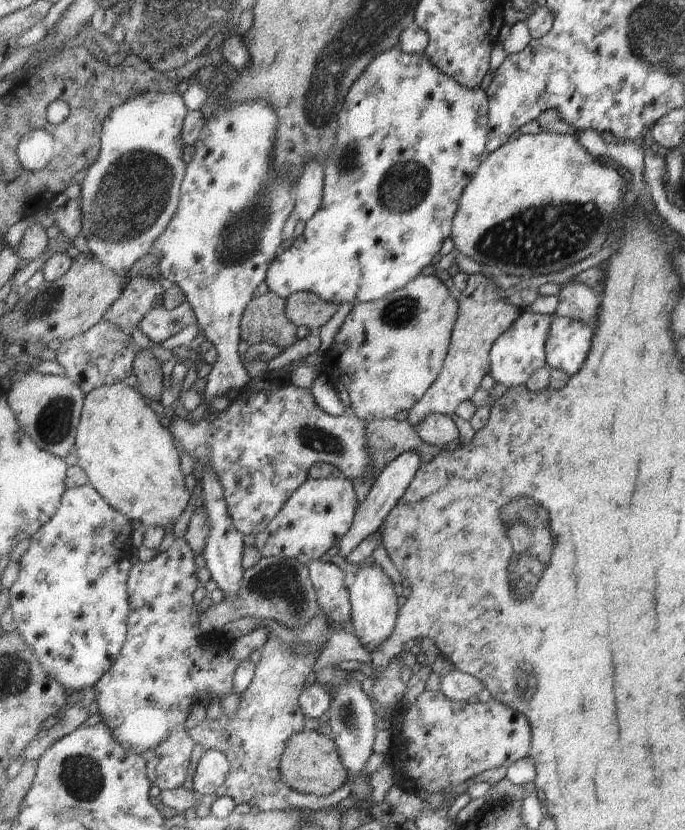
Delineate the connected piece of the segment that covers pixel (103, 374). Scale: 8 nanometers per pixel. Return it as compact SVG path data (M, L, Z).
M103 320L86 334L63 341L57 350L57 362L65 368L68 377L87 396L104 385L124 383L134 372L134 361L138 356L135 340L122 332L114 323Z

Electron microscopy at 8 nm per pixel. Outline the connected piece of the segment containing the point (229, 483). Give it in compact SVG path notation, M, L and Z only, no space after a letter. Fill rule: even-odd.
M281 382L277 384L277 390L268 390L265 392L253 392L249 388L243 388L241 392L241 398L237 402L231 402L229 406L219 412L209 411L208 414L204 414L203 418L193 424L189 422L186 416L185 418L178 418L172 416L170 419L170 425L168 430L172 433L174 440L176 441L176 448L180 453L186 454L191 457L193 466L201 465L201 467L208 467L221 482L224 489L224 496L228 505L228 510L235 524L237 530L243 535L252 534L254 536L265 532L269 528L269 524L281 513L281 510L285 507L285 504L293 497L293 494L310 479L310 469L316 466L318 463L328 463L341 470L344 478L350 479L354 482L355 479L368 475L370 468L370 453L368 452L368 441L366 440L366 424L360 417L357 417L353 412L346 413L344 416L332 416L325 412L325 410L316 402L316 397L309 388L302 388L297 385L288 384L288 382Z

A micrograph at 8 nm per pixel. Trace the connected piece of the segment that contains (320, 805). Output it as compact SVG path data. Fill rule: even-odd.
M319 610L319 615L316 618L313 618L308 624L301 627L289 627L275 620L267 620L265 626L271 626L271 629L269 629L269 640L267 640L265 647L261 650L262 656L256 664L254 677L247 690L243 692L236 711L228 716L221 715L219 719L214 721L205 720L199 726L190 729L189 734L194 739L194 742L201 745L204 750L214 749L222 751L232 765L227 782L215 794L216 796L231 797L237 805L241 803L247 803L249 806L255 805L260 811L287 811L289 808L293 808L315 812L331 808L343 798L353 794L353 780L349 780L338 792L330 796L305 795L285 784L280 772L280 765L284 758L285 750L288 748L288 741L294 735L303 733L303 728L305 728L305 717L307 714L300 704L300 699L306 690L305 684L307 684L309 674L314 672L314 667L320 656L320 649L324 648L327 643L325 632L329 629L333 630L332 624L328 617L323 614L323 610ZM298 647L306 647L310 653L308 655L294 653Z

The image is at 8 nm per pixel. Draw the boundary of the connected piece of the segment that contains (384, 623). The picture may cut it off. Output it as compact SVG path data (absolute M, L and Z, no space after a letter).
M371 562L355 575L350 586L350 604L352 605L352 628L364 648L371 654L377 651L393 635L400 616L397 594L391 578Z

